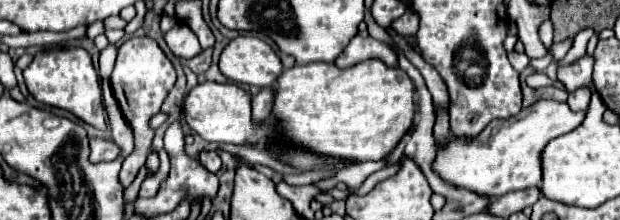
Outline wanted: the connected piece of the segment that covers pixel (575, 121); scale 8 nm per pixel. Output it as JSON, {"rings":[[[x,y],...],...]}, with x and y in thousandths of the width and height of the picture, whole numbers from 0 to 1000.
{"rings":[[[871,450],[823,541],[794,550],[761,641],[739,641],[732,632],[732,614],[726,614],[723,668],[706,677],[700,768],[716,823],[787,895],[810,895],[823,868],[871,841],[874,677],[890,632],[926,595],[942,550],[942,532],[945,514],[929,514],[913,468],[894,450]]]}

